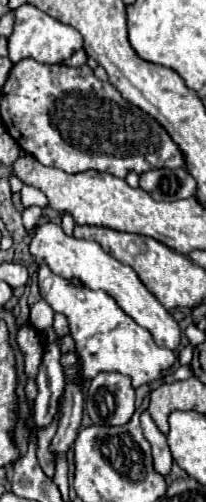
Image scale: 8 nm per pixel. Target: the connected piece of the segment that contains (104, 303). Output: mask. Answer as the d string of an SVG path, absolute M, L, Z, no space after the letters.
M49 266L39 268L39 290L43 300L47 300L55 312L67 316L71 336L83 362L85 378L95 378L99 372L119 372L131 378L133 388L139 388L157 380L161 372L169 370L175 364L175 352L159 348L153 342L151 332L129 318L107 292L89 290L77 282L67 282L65 278L53 274Z

